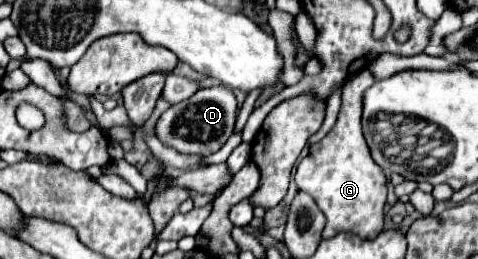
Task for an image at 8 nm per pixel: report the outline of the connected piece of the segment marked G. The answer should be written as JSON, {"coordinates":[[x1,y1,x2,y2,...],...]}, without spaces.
{"coordinates":[[363,68,345,80,337,124,321,142,309,146,309,154,299,162,295,172,297,188,301,192,309,192,327,218,323,238,337,236,339,232,353,232,363,240,373,240,377,232,383,230,387,178,383,170,371,160,369,148,361,132,363,92,375,82,377,78,369,68]]}

